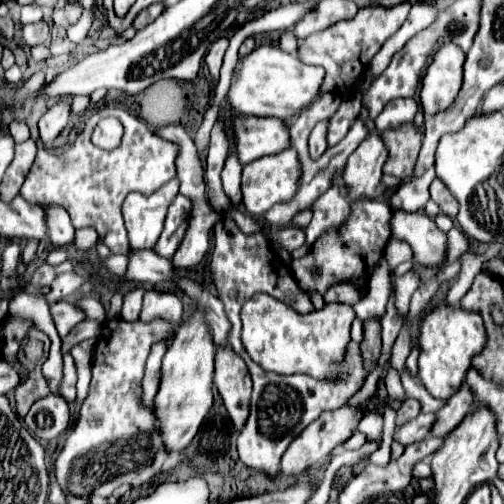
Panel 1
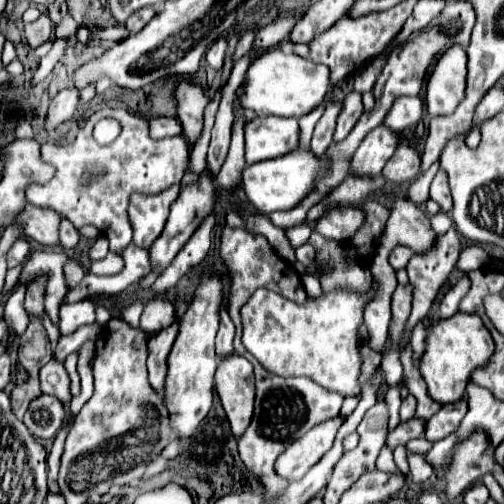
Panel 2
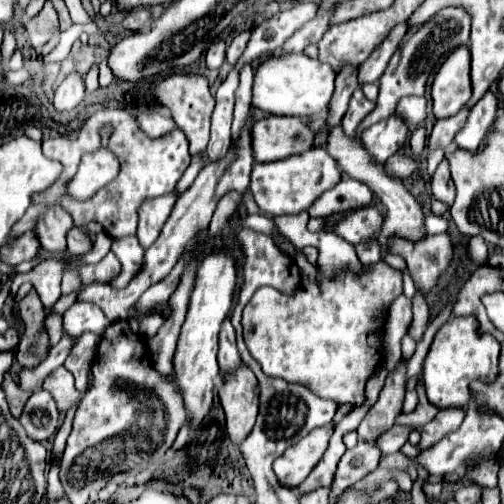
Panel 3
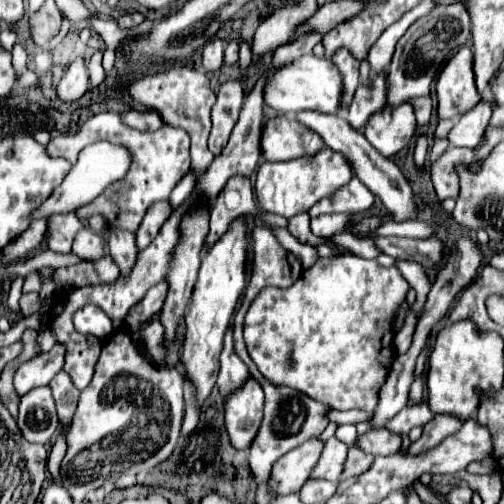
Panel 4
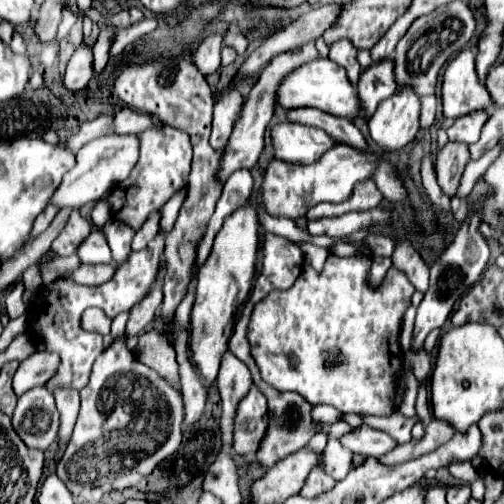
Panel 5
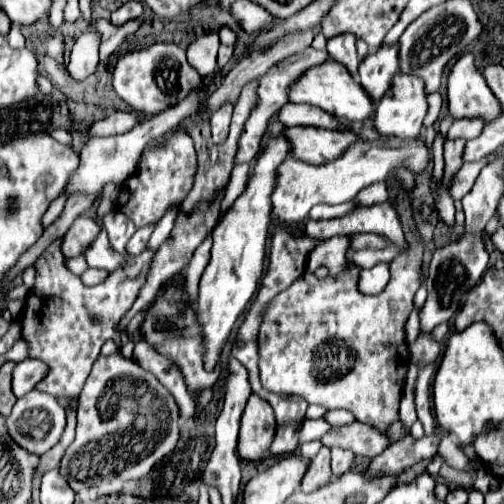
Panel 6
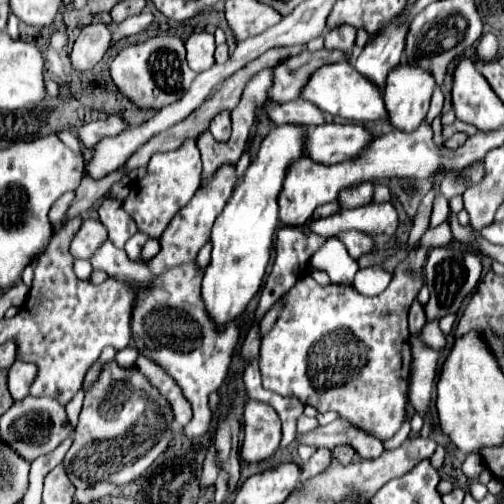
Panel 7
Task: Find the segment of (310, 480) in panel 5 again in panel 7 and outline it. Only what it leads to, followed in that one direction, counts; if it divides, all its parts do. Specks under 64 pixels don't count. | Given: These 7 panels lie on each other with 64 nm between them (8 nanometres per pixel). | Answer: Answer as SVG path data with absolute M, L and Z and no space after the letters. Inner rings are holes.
M318 448L310 460L304 464L300 480L308 480L308 476L316 476L320 470L324 470L330 464L330 450L328 448Z

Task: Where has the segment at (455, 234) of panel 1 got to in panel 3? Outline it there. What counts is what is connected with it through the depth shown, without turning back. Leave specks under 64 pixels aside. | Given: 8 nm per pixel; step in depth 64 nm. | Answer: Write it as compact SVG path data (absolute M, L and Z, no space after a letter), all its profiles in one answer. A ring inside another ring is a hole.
M448 234L426 236L420 240L392 236L388 240L388 252L406 260L416 286L426 294L452 262L452 242Z

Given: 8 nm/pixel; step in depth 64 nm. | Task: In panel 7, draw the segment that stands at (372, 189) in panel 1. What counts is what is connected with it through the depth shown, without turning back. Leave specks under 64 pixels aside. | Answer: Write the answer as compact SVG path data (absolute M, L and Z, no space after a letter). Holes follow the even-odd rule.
M402 60L396 68L392 68L392 72L386 78L386 88L384 88L384 102L390 114L390 124L394 128L404 128L408 132L412 132L412 128L416 128L416 124L420 124L420 120L426 118L428 112L428 104L432 98L432 92L438 88L434 76L430 70L420 68L418 64L410 64L408 60Z

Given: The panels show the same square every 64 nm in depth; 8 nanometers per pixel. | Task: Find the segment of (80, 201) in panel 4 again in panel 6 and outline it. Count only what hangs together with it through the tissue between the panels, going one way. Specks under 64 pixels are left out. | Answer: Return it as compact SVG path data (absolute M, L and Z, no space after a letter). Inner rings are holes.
M194 90L184 100L180 100L180 104L174 104L174 106L170 106L170 108L154 114L150 120L134 126L126 134L88 140L86 146L80 150L80 168L76 170L76 176L72 176L72 184L68 184L68 192L64 192L64 194L66 196L72 196L76 192L82 192L82 194L100 194L102 188L106 184L110 184L110 182L116 182L116 184L126 182L136 172L136 164L138 164L138 158L140 158L144 146L150 140L154 140L154 138L166 134L168 130L176 128L186 116L190 116L196 110L198 102L200 102L200 96L196 96L196 90Z

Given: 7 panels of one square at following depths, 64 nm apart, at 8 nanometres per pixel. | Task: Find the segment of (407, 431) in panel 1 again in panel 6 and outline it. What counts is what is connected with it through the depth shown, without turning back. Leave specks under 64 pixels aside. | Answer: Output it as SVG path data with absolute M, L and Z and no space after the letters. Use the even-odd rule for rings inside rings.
M352 422L352 424L344 424L344 426L332 426L320 438L320 442L326 448L334 448L334 446L348 448L356 456L364 456L364 458L374 458L374 456L382 454L382 450L390 444L386 434L378 432L376 428L372 428L368 424L360 424L360 422Z

